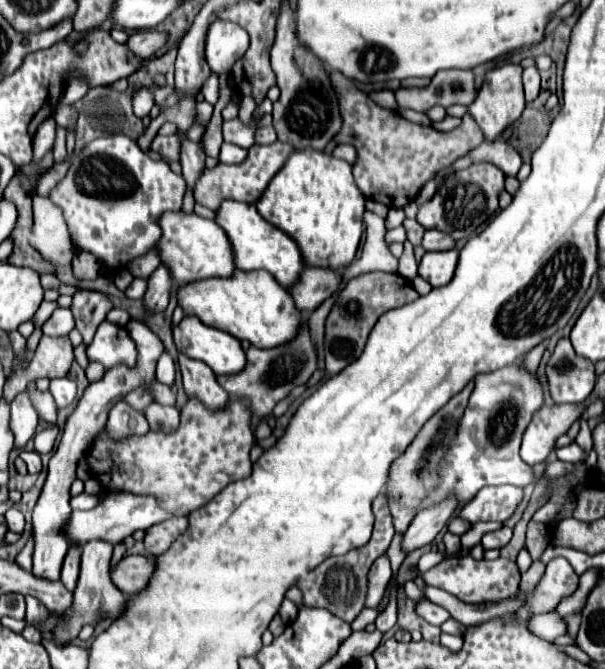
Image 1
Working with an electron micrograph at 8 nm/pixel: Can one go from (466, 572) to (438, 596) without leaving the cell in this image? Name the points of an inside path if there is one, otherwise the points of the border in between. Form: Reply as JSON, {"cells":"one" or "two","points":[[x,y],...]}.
{"cells":"two","points":[[426,585],[446,590],[449,594],[454,594],[456,598],[469,604],[502,602],[522,594]]}

